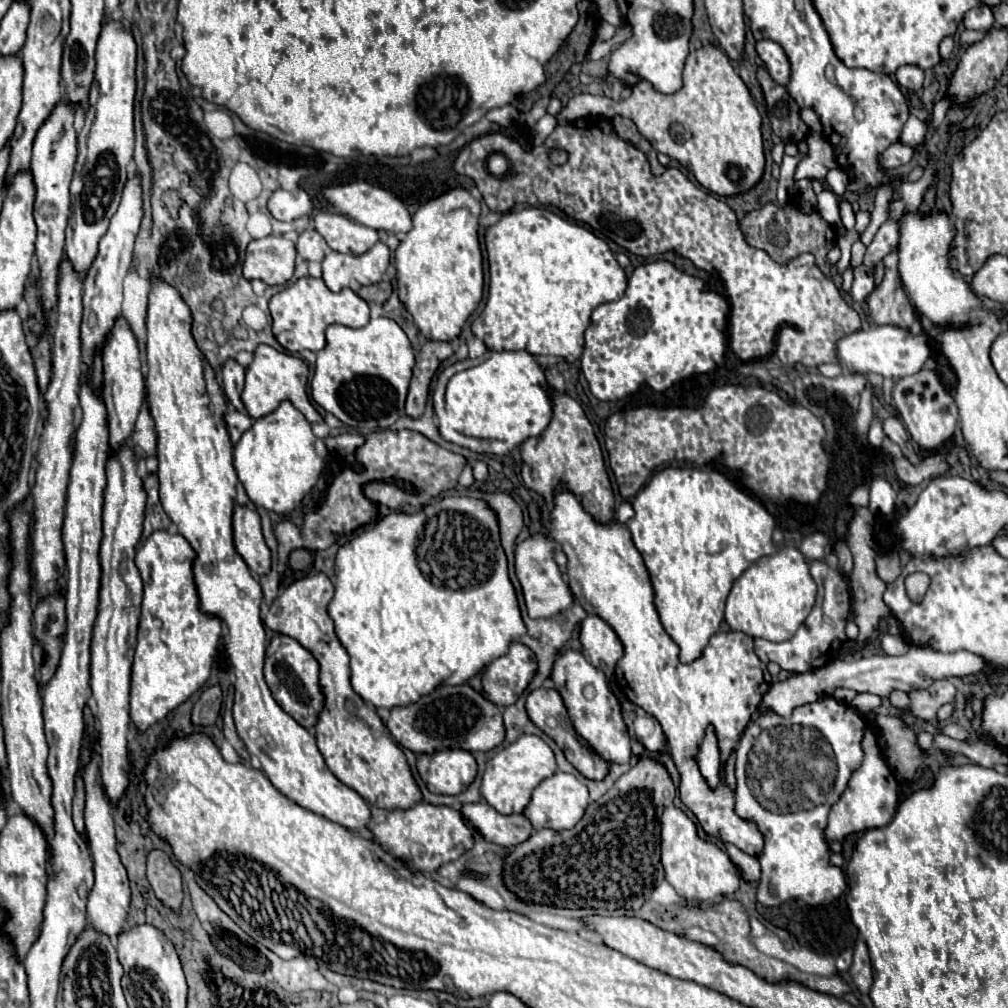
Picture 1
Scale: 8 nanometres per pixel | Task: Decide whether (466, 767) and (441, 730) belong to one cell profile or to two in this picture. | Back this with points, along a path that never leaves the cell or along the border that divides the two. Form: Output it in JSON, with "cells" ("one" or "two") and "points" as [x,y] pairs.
{"cells":"two","points":[[418,754],[431,754],[436,753],[437,751],[452,748],[465,749],[465,751],[470,751],[473,754]]}

